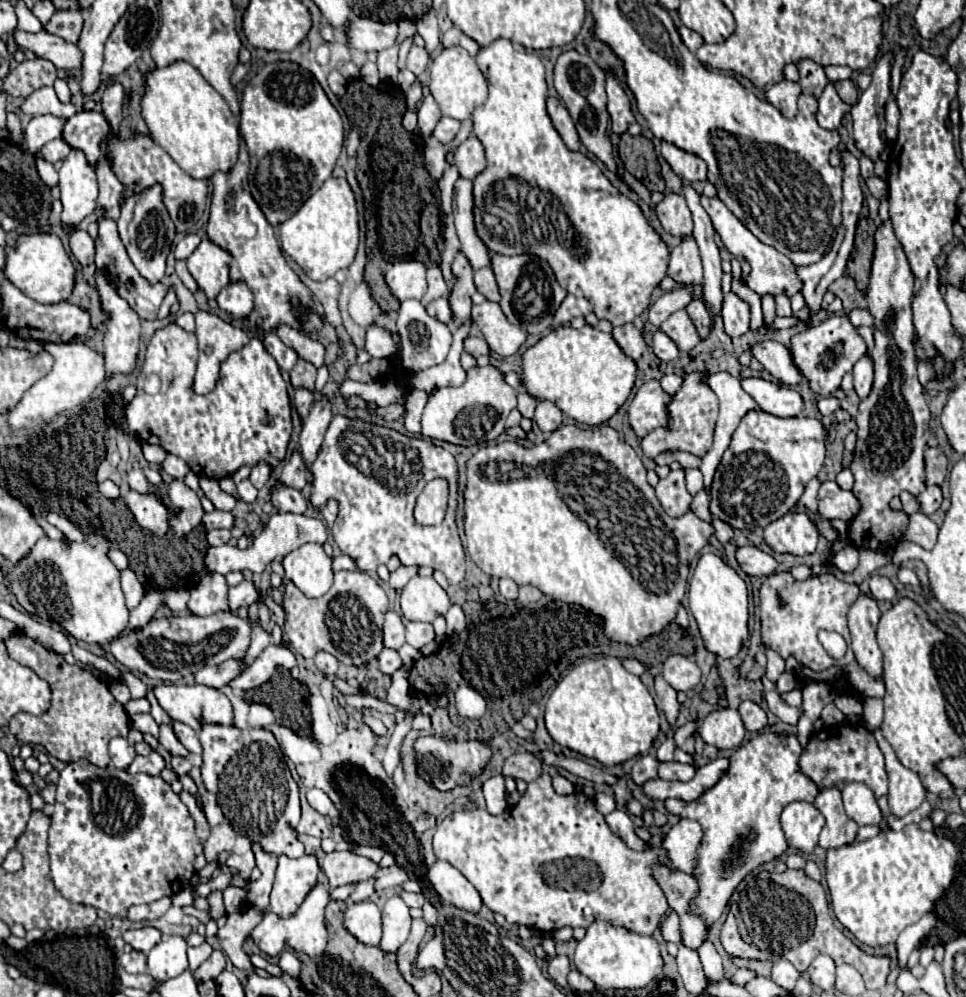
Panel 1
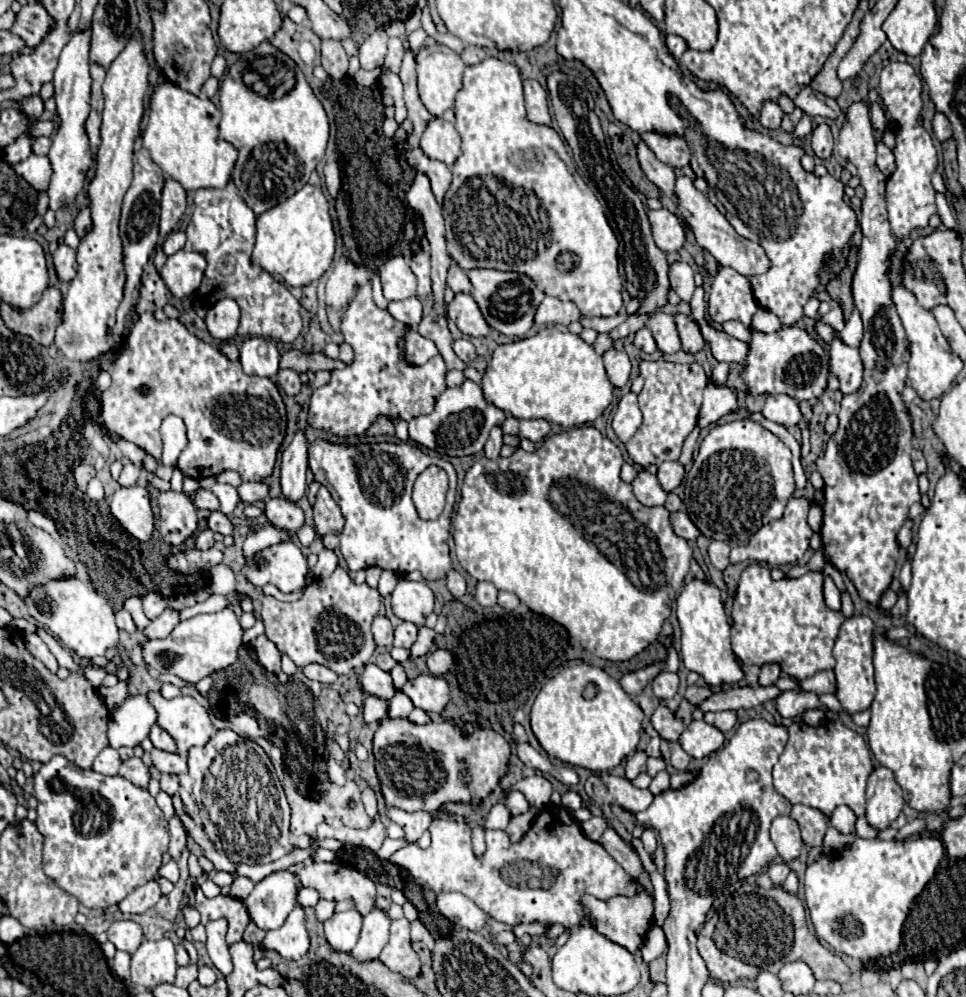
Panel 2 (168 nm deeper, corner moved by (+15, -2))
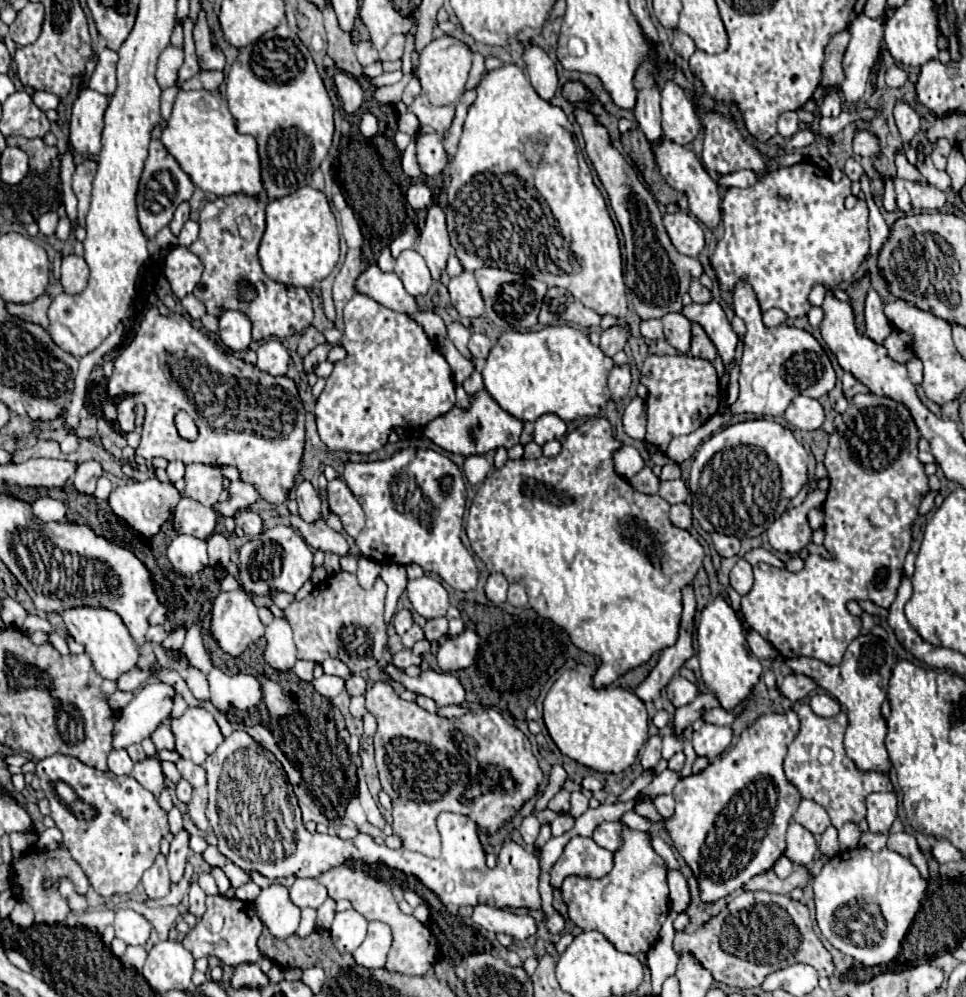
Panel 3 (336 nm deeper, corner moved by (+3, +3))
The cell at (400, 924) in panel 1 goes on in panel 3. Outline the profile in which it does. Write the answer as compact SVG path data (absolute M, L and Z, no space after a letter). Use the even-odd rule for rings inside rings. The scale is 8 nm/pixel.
M370 921L364 943L352 955L356 963L362 967L368 967L368 969L384 967L390 945L392 945L392 929L386 923Z

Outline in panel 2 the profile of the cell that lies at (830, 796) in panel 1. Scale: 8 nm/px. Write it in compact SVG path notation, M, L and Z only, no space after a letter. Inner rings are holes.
M796 804L792 806L790 816L798 822L800 832L802 832L802 840L812 848L812 846L822 846L822 838L824 832L828 828L828 818L822 812L816 812L814 808Z

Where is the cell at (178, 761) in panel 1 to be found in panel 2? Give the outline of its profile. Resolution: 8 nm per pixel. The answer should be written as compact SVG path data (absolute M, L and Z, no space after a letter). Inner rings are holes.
M162 774L162 778L160 778L160 788L162 788L168 796L178 794L178 776L168 776L168 774Z

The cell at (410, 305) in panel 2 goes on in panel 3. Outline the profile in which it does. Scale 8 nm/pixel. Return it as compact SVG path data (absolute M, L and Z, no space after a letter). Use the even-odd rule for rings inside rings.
M370 265L358 279L356 279L356 291L364 293L384 307L396 311L414 315L420 311L420 305L416 297L408 295L402 281L396 273L382 273L378 265Z

